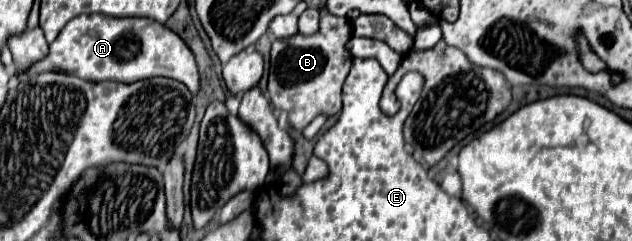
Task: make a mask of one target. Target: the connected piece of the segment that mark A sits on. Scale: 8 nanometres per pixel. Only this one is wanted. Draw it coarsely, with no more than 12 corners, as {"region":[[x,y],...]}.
{"region":[[77,16],[37,72],[193,94],[187,44],[153,20]]}

